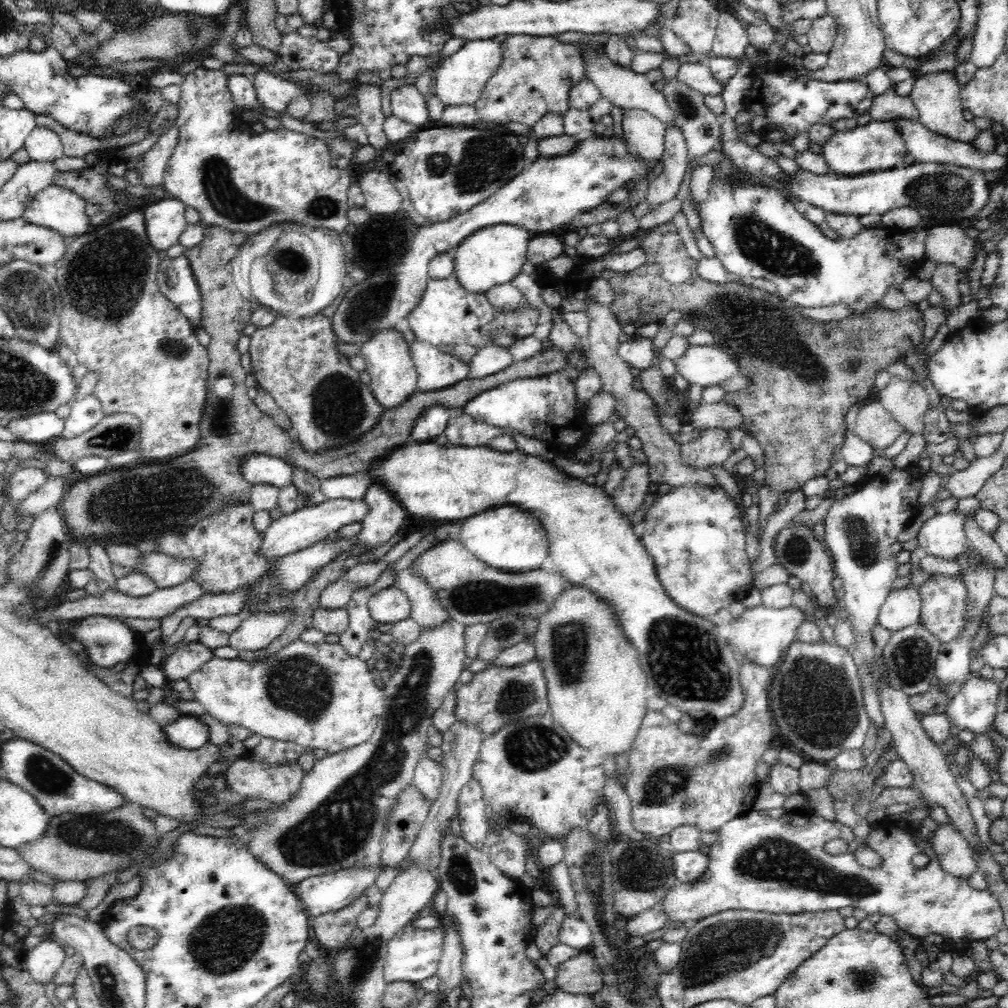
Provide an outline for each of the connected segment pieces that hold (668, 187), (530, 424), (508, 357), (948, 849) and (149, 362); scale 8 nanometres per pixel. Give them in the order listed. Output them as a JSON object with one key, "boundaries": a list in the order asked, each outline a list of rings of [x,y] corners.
{"boundaries":[[[[676,122],[666,128],[665,152],[660,158],[664,162],[663,171],[649,182],[647,192],[650,211],[674,200],[688,164],[688,148],[682,130]]],[[[558,371],[534,378],[512,379],[496,388],[485,390],[468,401],[459,412],[469,414],[477,421],[492,426],[510,427],[512,430],[522,433],[522,435],[544,441],[554,453],[560,448],[577,448],[584,442],[591,430],[590,424],[584,418],[584,407],[585,404],[580,404],[580,406],[576,404],[575,383],[572,383],[566,375],[562,375]]],[[[491,345],[476,352],[469,365],[469,378],[484,378],[508,368],[516,361],[508,350],[508,347]]],[[[939,824],[930,841],[944,871],[966,881],[972,873],[979,872],[968,841],[953,826]]],[[[142,211],[130,212],[94,227],[92,234],[75,237],[55,274],[63,304],[59,343],[67,345],[87,370],[99,372],[93,395],[102,403],[104,416],[128,413],[140,418],[139,464],[178,457],[198,446],[209,369],[207,348],[198,342],[190,321],[160,292],[157,272],[161,260],[158,250],[152,248],[145,224]]]]}

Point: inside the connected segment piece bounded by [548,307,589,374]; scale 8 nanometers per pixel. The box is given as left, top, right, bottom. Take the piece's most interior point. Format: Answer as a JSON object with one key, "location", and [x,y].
{"location":[561,336]}

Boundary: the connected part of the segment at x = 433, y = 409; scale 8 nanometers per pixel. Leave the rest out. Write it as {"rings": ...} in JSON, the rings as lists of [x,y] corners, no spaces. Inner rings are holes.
{"rings":[[[434,403],[423,410],[412,427],[410,436],[420,443],[433,442],[434,436],[442,434],[451,412],[446,407]]]}

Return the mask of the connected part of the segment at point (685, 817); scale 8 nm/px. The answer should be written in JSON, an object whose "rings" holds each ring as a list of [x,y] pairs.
{"rings":[[[738,656],[737,659],[741,664],[739,680],[746,700],[736,714],[716,720],[714,727],[709,729],[703,738],[680,731],[661,711],[647,710],[638,736],[630,746],[629,778],[624,786],[632,803],[631,817],[636,831],[656,841],[664,841],[674,828],[685,825],[698,828],[701,834],[717,833],[724,824],[753,809],[760,785],[754,768],[774,736],[773,714],[768,706],[773,672],[772,669],[746,661],[744,657]]]}

